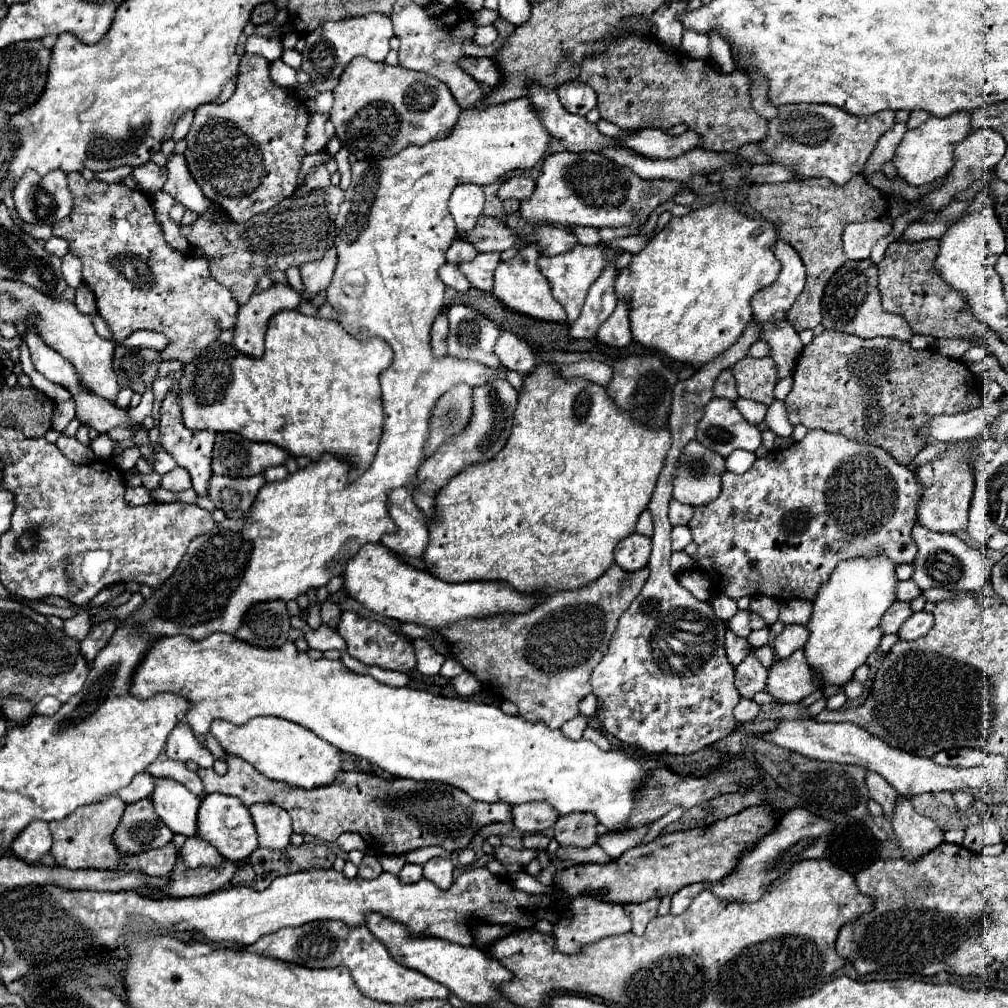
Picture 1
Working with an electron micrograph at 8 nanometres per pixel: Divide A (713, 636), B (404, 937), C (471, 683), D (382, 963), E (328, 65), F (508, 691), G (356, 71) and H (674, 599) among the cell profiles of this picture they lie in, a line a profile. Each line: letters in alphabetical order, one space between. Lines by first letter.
A H
B
C
D
E
F
G

